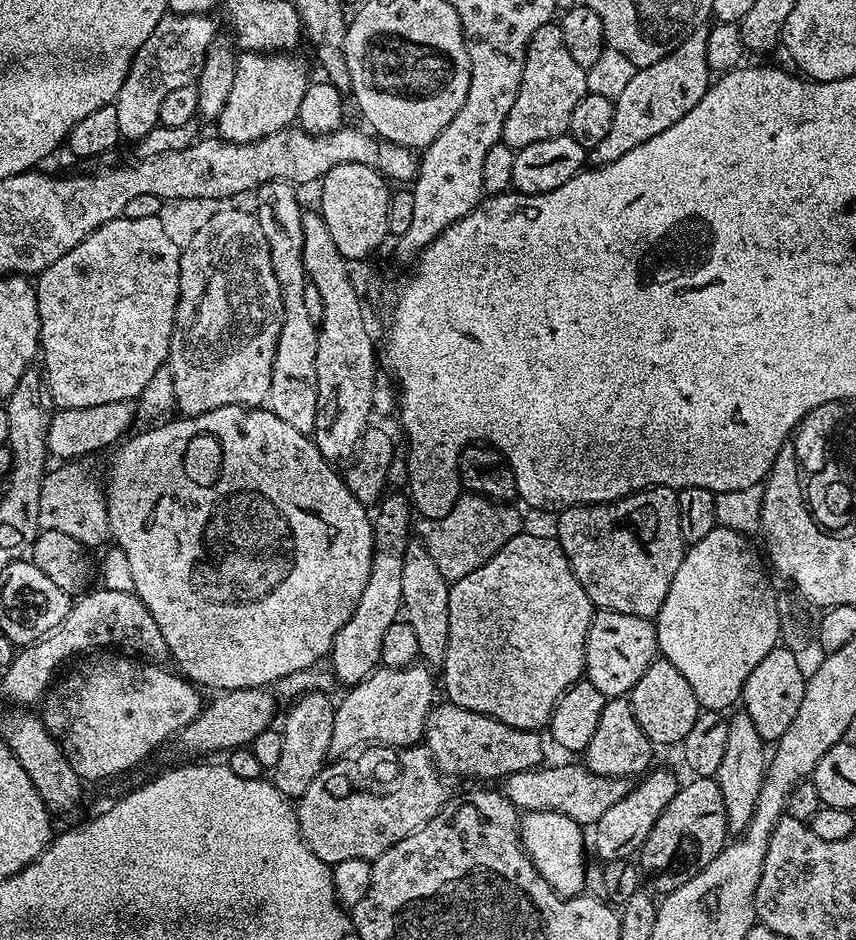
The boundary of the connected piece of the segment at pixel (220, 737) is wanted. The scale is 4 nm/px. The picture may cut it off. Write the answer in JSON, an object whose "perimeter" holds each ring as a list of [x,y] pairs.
{"perimeter":[[[233,688],[221,691],[212,701],[203,705],[202,711],[194,722],[190,722],[178,734],[178,741],[188,752],[204,756],[207,752],[227,753],[233,748],[251,745],[258,734],[273,727],[276,716],[276,700],[271,691],[264,688]]]}

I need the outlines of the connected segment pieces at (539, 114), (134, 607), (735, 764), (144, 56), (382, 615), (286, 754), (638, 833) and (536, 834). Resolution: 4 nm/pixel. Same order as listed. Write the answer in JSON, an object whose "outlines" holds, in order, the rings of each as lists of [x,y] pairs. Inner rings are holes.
{"outlines":[[[[559,23],[538,26],[538,30],[534,30],[534,38],[528,43],[518,98],[514,98],[510,114],[506,114],[503,143],[513,150],[519,150],[546,138],[565,135],[574,106],[578,106],[578,102],[582,102],[588,93],[588,73],[578,66],[578,62],[574,62],[574,58],[570,58],[570,50]]],[[[103,586],[97,592],[88,590],[71,605],[59,626],[49,636],[43,636],[35,644],[21,647],[16,656],[3,669],[4,692],[16,706],[39,705],[57,679],[56,671],[75,652],[95,650],[123,650],[148,662],[160,662],[168,656],[166,638],[154,622],[154,614],[146,610],[135,591],[110,590]]],[[[740,710],[728,721],[726,730],[726,754],[722,758],[722,766],[718,766],[714,779],[722,790],[722,802],[726,802],[726,818],[728,831],[739,834],[748,829],[748,823],[754,818],[758,806],[758,794],[764,785],[766,767],[766,742],[758,734],[754,722],[747,712]]],[[[166,14],[154,26],[154,34],[142,42],[122,90],[118,90],[114,101],[118,110],[118,130],[125,141],[139,142],[150,134],[160,122],[158,109],[161,108],[166,94],[178,90],[178,86],[195,84],[206,62],[206,54],[217,39],[216,28],[212,25],[213,17],[208,14],[182,16]]],[[[389,491],[379,501],[372,516],[372,561],[370,562],[370,578],[366,578],[366,587],[362,589],[362,598],[358,598],[358,606],[354,614],[338,630],[332,643],[330,661],[332,672],[344,683],[344,686],[357,684],[371,672],[375,672],[380,664],[382,638],[386,630],[401,615],[402,602],[402,558],[406,558],[406,546],[413,539],[412,516],[414,508],[407,495]]],[[[308,692],[293,702],[280,730],[283,734],[281,757],[270,770],[275,788],[289,800],[306,794],[306,786],[310,786],[326,766],[335,713],[334,700],[324,692]]],[[[652,770],[639,781],[640,785],[629,787],[626,798],[614,802],[602,818],[594,825],[590,832],[590,848],[600,855],[601,861],[605,860],[627,860],[635,857],[640,851],[640,847],[646,842],[650,830],[654,830],[654,822],[670,806],[674,798],[678,781],[672,772],[656,772]],[[645,779],[645,780],[644,780]],[[644,780],[644,781],[643,781]]],[[[524,812],[520,816],[520,842],[538,874],[542,874],[559,896],[578,896],[585,891],[586,832],[581,824],[557,812]]]]}

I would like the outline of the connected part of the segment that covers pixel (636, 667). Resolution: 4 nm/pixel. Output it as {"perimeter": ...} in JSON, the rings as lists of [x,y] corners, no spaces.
{"perimeter":[[[597,611],[592,617],[592,625],[584,638],[584,671],[587,680],[606,698],[613,696],[627,697],[632,688],[646,674],[646,670],[657,659],[658,649],[656,643],[656,626],[651,619],[635,616],[634,614],[622,614],[621,612]]]}

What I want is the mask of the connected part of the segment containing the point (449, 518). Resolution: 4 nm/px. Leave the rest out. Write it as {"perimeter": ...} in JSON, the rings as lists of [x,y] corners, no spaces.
{"perimeter":[[[461,495],[456,504],[440,520],[424,520],[424,536],[422,543],[430,550],[430,558],[438,562],[438,570],[449,582],[462,579],[466,574],[478,570],[510,538],[521,535],[520,516],[512,509],[513,505],[508,502],[493,502],[485,496]]]}

